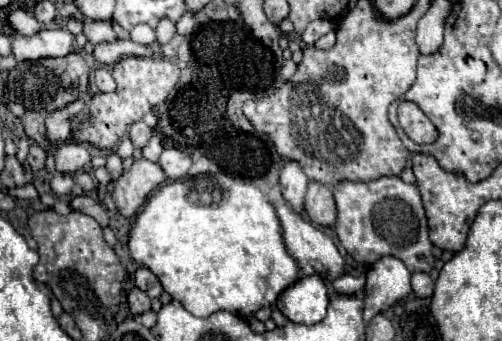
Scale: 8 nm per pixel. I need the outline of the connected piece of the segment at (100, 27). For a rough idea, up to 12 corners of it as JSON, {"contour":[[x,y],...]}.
{"contour":[[84,22],[92,44],[116,42],[110,22]]}

